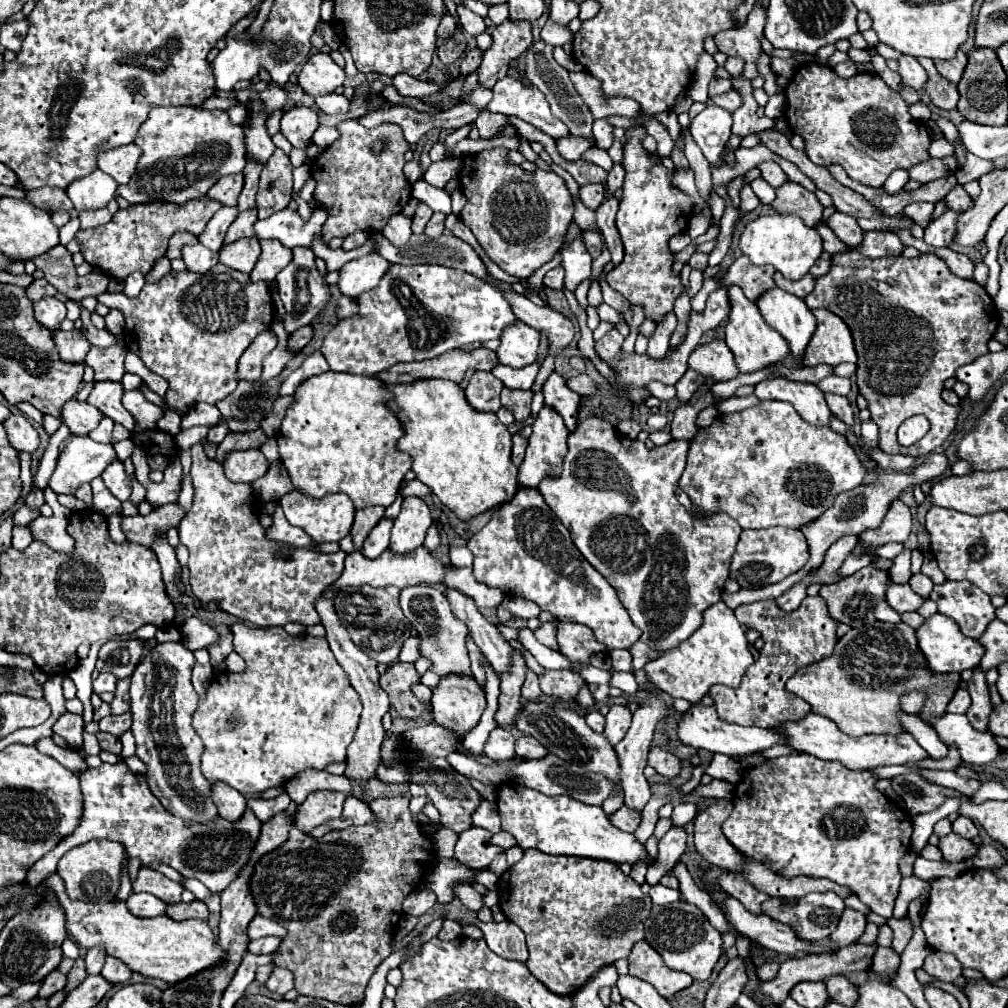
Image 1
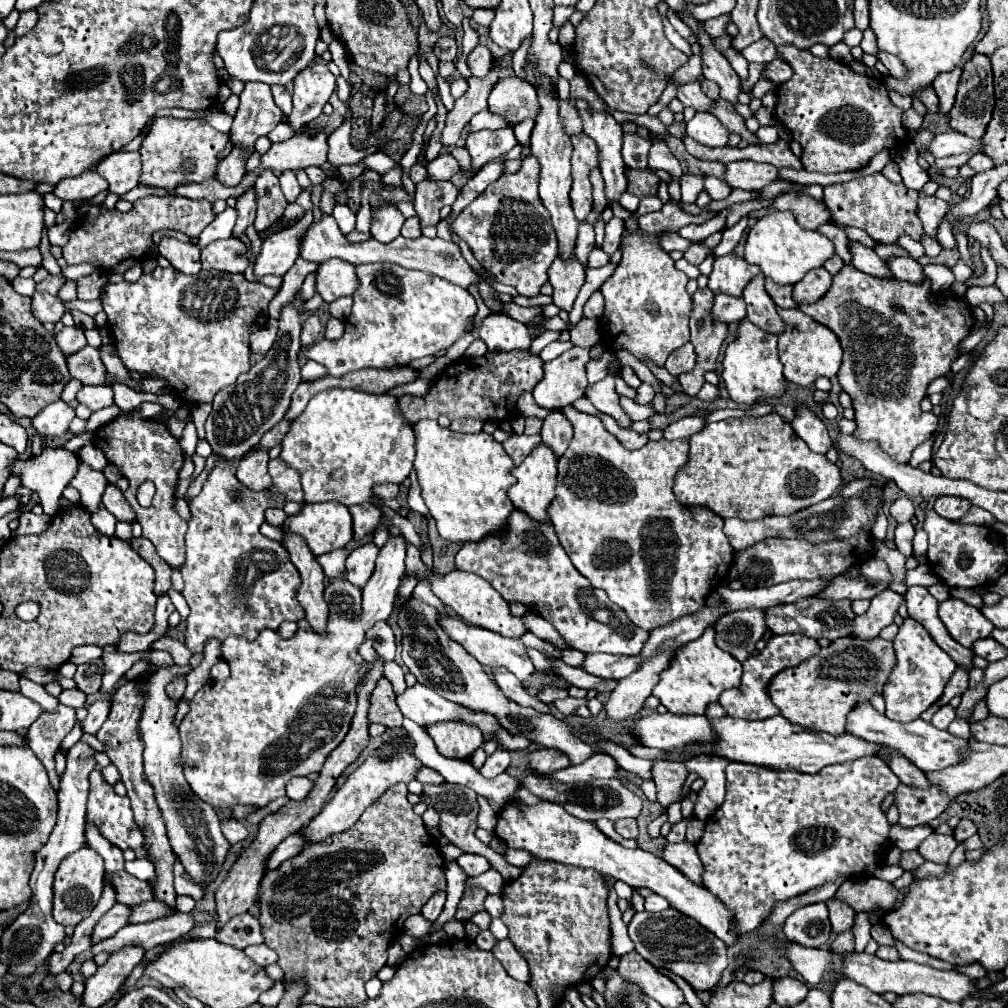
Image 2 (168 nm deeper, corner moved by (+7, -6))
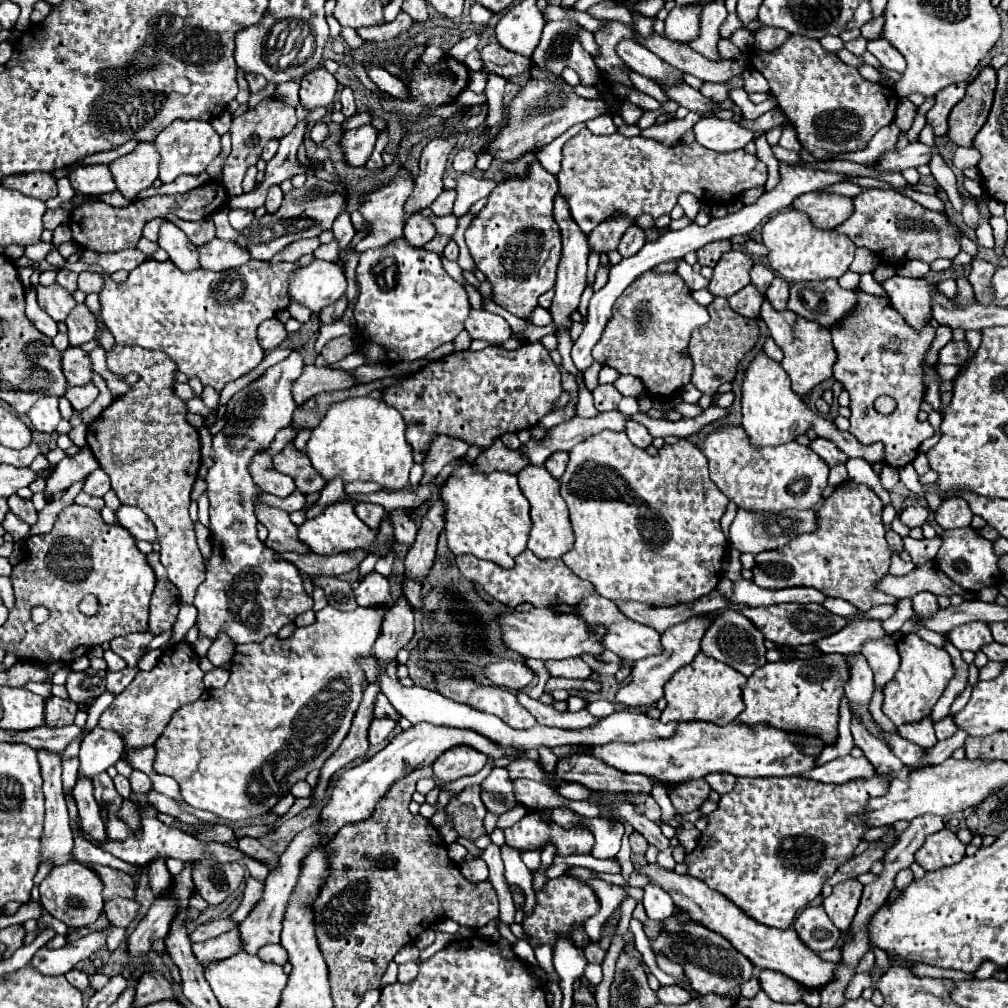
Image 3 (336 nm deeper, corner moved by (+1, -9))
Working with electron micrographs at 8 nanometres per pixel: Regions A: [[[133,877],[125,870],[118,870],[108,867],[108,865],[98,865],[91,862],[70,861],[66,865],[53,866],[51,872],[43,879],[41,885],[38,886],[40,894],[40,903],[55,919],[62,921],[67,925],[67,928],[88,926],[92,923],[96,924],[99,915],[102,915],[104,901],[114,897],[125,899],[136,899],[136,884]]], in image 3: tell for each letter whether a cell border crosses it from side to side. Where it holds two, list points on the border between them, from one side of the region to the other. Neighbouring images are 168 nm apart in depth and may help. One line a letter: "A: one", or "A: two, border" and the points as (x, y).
A: two, border (81, 864), (91, 868), (96, 873), (103, 886), (101, 895), (104, 900)

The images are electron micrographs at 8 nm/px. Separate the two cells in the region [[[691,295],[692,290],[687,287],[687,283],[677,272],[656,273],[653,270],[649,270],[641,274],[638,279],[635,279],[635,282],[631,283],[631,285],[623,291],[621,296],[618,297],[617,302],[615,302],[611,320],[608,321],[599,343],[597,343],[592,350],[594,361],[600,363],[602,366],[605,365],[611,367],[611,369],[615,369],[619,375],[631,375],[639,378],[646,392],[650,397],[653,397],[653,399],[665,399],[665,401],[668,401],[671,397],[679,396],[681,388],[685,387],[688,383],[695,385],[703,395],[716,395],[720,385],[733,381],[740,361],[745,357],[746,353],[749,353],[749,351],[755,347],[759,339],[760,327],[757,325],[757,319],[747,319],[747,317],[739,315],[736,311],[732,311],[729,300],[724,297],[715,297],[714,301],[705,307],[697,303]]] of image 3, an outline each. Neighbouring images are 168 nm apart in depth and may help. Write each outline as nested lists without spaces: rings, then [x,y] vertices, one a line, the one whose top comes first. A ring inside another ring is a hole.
[[[649,270],[641,274],[615,302],[611,320],[608,321],[599,343],[592,350],[594,361],[615,369],[619,375],[639,378],[653,399],[668,401],[671,397],[679,396],[681,388],[690,383],[693,371],[692,358],[688,353],[691,333],[710,320],[706,307],[697,303],[691,295],[692,290],[677,272],[656,273]]]
[[[715,297],[706,307],[710,320],[691,333],[688,353],[693,362],[690,383],[706,396],[716,395],[720,385],[733,381],[740,361],[753,349],[759,339],[760,327],[757,319],[747,319],[732,311],[728,299]]]

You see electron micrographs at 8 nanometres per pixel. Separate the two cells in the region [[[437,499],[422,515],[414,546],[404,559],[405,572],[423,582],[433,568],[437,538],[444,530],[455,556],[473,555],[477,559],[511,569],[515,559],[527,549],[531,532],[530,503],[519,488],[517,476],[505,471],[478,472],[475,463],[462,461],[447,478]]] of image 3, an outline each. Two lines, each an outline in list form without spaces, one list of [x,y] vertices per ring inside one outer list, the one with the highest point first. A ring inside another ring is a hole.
[[[462,461],[445,480],[440,495],[444,502],[444,532],[450,551],[455,556],[473,555],[503,569],[513,568],[517,556],[528,548],[528,535],[532,528],[530,503],[519,488],[517,476],[505,471],[478,472],[475,463]]]
[[[437,499],[422,515],[414,546],[404,559],[404,570],[410,578],[423,582],[428,577],[436,558],[437,538],[444,528],[444,502]]]

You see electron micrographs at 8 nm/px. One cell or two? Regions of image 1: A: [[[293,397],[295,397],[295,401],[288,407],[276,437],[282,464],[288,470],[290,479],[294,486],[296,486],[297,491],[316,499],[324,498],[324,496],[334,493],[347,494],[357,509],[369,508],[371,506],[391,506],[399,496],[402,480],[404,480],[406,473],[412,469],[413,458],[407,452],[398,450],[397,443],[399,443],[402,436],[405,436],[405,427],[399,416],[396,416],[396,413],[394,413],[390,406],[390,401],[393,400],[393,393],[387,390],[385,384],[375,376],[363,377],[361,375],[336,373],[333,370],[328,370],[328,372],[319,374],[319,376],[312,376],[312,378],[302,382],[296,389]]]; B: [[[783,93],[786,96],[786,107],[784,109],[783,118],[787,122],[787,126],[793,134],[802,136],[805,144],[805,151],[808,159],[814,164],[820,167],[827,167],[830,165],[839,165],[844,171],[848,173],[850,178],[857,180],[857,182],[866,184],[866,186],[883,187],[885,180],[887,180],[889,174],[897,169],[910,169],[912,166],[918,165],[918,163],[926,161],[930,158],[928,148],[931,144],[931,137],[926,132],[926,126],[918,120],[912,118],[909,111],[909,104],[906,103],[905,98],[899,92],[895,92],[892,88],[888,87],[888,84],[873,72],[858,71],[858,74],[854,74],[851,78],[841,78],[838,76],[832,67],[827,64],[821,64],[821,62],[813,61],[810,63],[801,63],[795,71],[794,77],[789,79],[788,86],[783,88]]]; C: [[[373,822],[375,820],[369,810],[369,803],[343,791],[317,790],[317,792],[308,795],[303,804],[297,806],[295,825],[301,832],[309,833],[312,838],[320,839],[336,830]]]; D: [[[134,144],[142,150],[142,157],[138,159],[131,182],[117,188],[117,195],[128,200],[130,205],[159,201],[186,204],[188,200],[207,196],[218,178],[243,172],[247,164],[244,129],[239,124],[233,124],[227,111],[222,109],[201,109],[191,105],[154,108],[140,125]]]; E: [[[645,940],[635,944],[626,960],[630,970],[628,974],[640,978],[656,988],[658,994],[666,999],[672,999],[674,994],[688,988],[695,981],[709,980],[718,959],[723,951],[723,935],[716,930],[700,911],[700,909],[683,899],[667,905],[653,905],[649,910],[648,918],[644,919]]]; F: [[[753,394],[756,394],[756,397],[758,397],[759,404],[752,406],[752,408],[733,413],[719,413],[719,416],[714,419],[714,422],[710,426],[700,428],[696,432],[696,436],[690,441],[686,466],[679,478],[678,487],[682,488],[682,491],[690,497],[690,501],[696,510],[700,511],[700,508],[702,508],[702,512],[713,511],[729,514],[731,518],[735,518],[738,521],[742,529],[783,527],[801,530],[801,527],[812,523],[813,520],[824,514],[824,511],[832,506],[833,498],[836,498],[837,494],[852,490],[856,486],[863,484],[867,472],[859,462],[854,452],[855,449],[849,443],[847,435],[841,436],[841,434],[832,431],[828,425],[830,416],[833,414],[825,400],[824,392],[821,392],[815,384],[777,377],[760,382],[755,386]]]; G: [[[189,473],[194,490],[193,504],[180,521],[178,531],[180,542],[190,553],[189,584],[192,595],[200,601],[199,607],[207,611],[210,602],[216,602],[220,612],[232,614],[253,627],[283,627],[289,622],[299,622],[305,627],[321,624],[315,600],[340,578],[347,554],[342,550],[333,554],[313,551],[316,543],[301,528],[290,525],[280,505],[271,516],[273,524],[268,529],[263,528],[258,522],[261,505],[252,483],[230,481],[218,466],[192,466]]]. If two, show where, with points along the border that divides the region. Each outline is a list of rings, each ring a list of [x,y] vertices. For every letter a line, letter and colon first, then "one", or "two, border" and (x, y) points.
A: one
B: one
C: two, border (349, 795), (344, 800), (338, 817), (323, 821), (308, 832)
D: one
E: two, border (644, 941), (669, 967), (684, 971), (695, 980)
F: two, border (759, 401), (775, 399), (788, 402), (809, 424), (828, 426)
G: two, border (265, 529), (264, 533), (270, 539), (276, 539), (312, 550)

